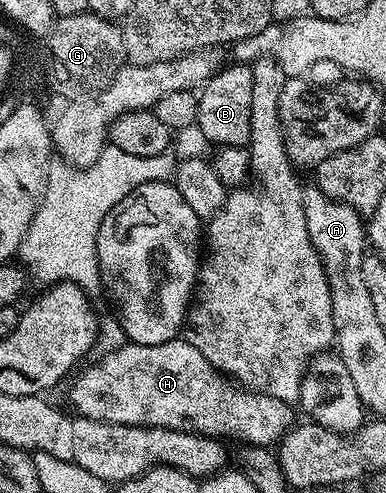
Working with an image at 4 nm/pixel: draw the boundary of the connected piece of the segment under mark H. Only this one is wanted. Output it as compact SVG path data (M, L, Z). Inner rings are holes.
M174 339L162 345L135 345L126 343L106 352L102 361L89 365L81 374L76 374L77 382L69 389L76 416L90 417L96 421L106 421L116 425L146 425L147 427L167 427L175 431L202 433L205 437L235 437L246 445L273 447L293 428L294 406L288 401L280 401L266 393L255 393L234 383L225 374L219 373L191 342Z

